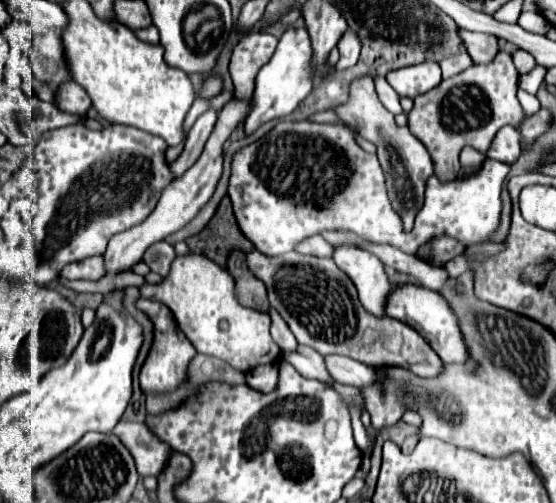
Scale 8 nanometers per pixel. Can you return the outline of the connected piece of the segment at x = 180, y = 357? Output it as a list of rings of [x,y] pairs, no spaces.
[[[140,298],[138,308],[144,310],[154,322],[154,344],[152,344],[152,350],[150,350],[146,362],[140,370],[140,388],[142,388],[144,394],[172,392],[188,380],[188,366],[190,366],[192,358],[196,356],[196,350],[190,344],[190,340],[184,336],[184,332],[178,328],[178,324],[176,324],[172,312],[168,310],[168,306],[164,306],[162,302]]]

